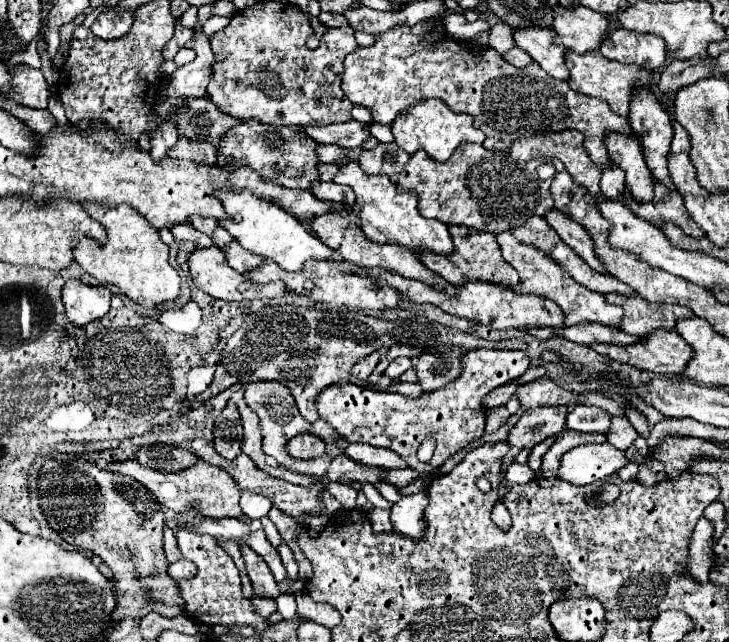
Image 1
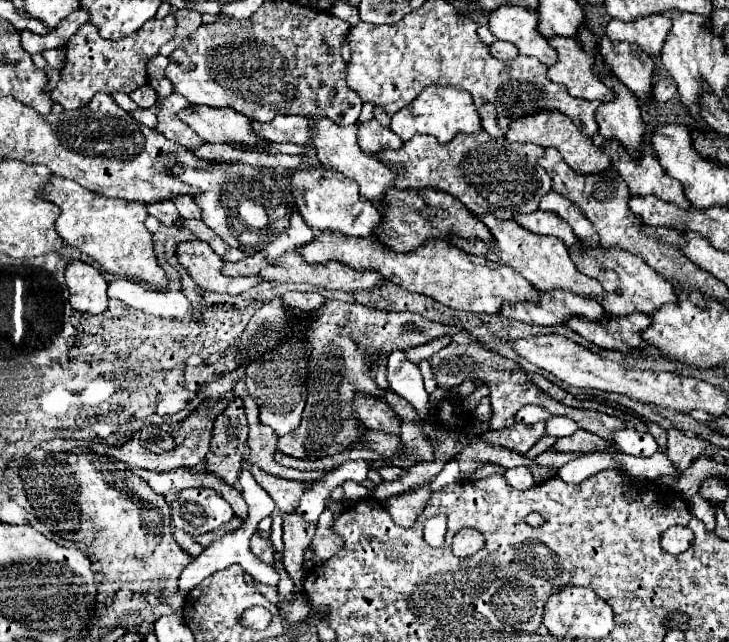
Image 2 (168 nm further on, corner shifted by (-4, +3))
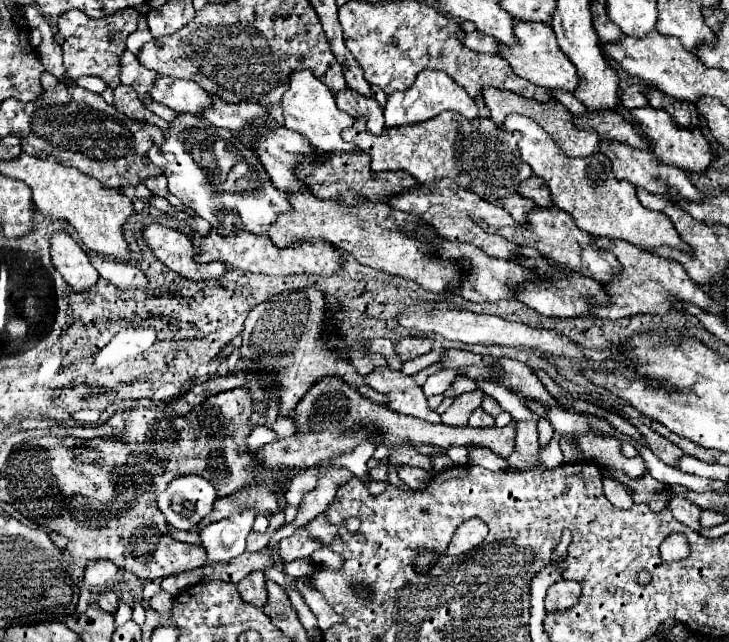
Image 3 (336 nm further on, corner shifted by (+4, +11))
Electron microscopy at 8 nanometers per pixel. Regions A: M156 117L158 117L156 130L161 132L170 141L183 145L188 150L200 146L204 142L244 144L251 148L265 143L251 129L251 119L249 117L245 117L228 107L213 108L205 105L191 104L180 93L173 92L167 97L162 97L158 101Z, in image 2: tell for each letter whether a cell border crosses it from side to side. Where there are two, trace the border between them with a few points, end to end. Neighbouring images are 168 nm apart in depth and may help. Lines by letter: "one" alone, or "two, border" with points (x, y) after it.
A: two, border (191, 104), (182, 108), (176, 115), (204, 141)

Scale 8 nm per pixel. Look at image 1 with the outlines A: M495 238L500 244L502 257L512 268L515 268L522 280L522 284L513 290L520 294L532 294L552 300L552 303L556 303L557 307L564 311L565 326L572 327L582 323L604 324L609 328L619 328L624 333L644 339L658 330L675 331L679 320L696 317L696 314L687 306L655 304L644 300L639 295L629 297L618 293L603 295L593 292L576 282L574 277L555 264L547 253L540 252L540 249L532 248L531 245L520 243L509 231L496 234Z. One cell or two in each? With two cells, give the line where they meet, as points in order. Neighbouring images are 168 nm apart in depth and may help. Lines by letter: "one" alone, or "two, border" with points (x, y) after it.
A: two, border (604, 295), (603, 297), (608, 302), (617, 304), (623, 309), (620, 328)

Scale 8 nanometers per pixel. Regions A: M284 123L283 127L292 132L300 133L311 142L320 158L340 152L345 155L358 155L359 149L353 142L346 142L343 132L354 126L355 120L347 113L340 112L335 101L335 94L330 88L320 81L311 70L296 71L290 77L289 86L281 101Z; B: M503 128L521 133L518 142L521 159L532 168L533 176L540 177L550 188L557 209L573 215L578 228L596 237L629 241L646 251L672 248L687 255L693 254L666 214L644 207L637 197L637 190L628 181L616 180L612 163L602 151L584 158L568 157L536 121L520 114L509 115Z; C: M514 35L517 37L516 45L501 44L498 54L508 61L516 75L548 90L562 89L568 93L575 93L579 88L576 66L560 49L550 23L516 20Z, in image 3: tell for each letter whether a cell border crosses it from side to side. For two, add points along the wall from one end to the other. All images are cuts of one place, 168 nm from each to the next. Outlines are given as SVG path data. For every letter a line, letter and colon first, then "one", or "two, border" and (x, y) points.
A: one
B: one
C: one

